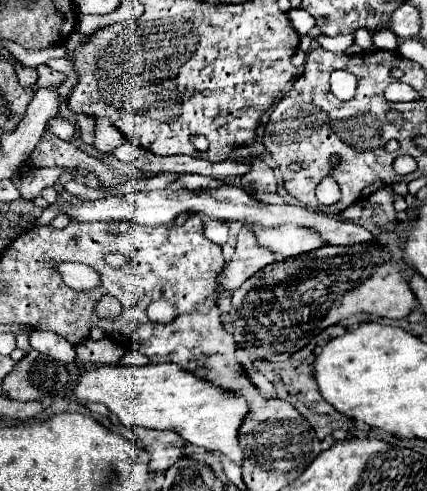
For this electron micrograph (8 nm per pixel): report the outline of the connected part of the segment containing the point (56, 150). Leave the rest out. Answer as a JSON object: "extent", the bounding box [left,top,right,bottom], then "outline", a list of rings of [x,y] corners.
{"extent":[29,133,123,185],"outline":[[[45,133],[41,137],[41,141],[37,143],[37,147],[29,159],[33,161],[35,167],[53,167],[53,165],[81,167],[89,173],[95,173],[97,179],[105,185],[117,185],[117,181],[121,181],[121,177],[123,177],[123,175],[117,175],[111,167],[107,167],[103,161],[91,157],[89,153],[79,151],[73,143],[63,141],[49,133]]]}

